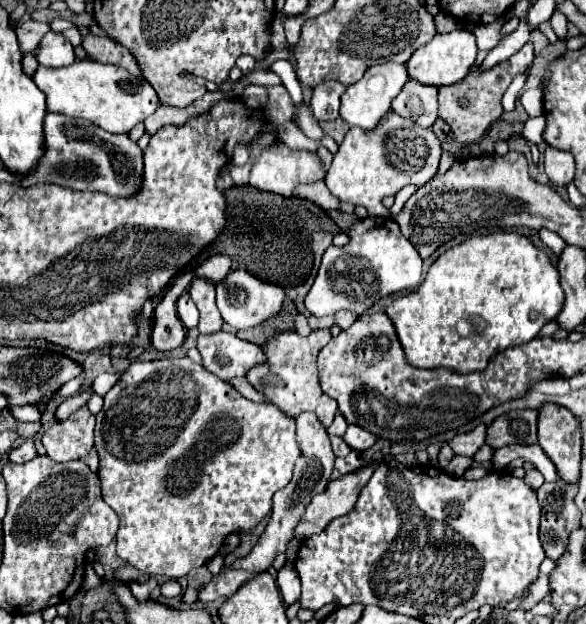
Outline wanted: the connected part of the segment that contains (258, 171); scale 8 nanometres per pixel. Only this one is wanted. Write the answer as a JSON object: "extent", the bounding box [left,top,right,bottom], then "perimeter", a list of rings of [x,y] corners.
{"extent":[249,141,324,197],"perimeter":[[[276,141],[276,145],[268,147],[260,159],[254,163],[249,178],[249,185],[263,191],[272,191],[272,193],[280,193],[284,197],[292,195],[294,185],[298,183],[312,183],[318,179],[324,179],[324,169],[320,165],[320,159],[316,153],[308,153],[308,151],[290,151],[284,143]]]}

